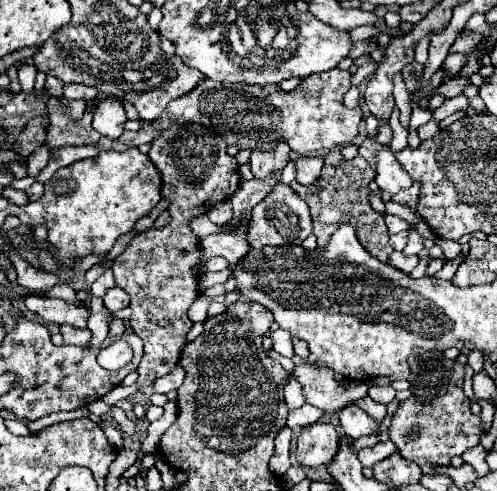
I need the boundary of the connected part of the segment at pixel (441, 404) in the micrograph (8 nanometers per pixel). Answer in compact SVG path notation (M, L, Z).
M449 387L443 397L435 397L435 401L429 403L415 401L415 395L401 401L389 425L389 439L397 445L399 453L417 463L425 475L433 475L435 467L449 467L455 455L463 455L479 443L479 439L471 439L471 409L461 387Z

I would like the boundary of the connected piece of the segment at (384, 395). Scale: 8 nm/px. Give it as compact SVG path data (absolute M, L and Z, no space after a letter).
M374 385L369 387L369 393L367 395L371 399L383 401L383 404L387 405L396 397L396 390L392 386Z

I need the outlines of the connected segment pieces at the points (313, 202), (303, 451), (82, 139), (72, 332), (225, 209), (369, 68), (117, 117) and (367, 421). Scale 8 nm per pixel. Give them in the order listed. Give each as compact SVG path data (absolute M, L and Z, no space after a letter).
M357 155L353 161L343 161L339 167L323 167L321 179L315 187L305 187L305 185L299 185L297 181L293 181L291 189L309 205L315 233L321 235L321 241L329 239L331 231L339 223L351 223L351 225L355 225L355 229L359 233L361 245L371 255L377 255L377 259L387 263L391 253L393 253L393 247L389 245L389 231L387 231L387 225L383 221L383 215L373 211L373 207L369 203L371 191L367 185L371 179L375 179L375 171L361 155Z
M331 423L303 427L297 441L297 461L309 467L331 463L331 457L335 457L335 451L339 451L339 441L341 435Z
M85 111L83 119L73 123L65 117L65 113L51 113L51 127L47 129L45 145L53 151L67 145L91 145L99 141L99 133L91 127L91 111Z
M61 325L59 331L63 335L63 343L67 343L67 345L85 347L89 343L89 339L91 339L91 331L89 329L75 329L71 325Z
M221 201L219 205L215 205L215 207L207 213L207 217L209 217L213 223L217 223L217 225L225 225L225 223L233 217L231 201Z
M369 63L369 65L361 65L353 75L351 75L351 83L353 85L359 85L363 79L367 79L371 73L375 73L375 63Z
M113 97L101 99L93 111L93 127L111 139L117 139L125 131L125 121L123 105Z
M353 403L339 411L339 421L341 421L341 431L345 435L349 435L351 439L357 439L363 435L373 435L379 427L379 423L373 417L369 417L363 409L359 409Z

